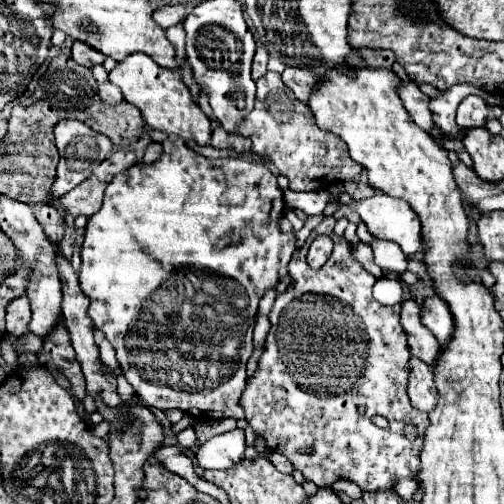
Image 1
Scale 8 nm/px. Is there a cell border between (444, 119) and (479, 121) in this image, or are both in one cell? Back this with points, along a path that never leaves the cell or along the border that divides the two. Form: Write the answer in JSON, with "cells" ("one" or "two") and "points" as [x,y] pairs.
{"cells":"two","points":[[462,130],[456,122],[456,110],[459,103],[469,95],[478,95],[487,104]]}

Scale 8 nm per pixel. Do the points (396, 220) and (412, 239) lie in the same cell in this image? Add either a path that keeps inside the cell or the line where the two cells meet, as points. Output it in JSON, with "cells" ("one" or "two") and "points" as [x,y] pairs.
{"cells":"one","points":[[406,230]]}

